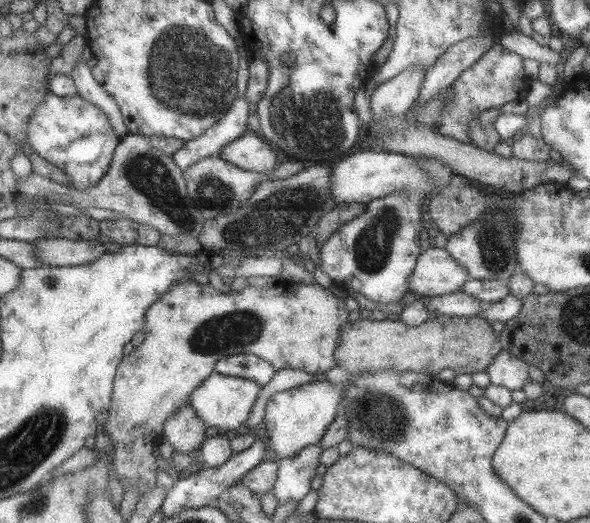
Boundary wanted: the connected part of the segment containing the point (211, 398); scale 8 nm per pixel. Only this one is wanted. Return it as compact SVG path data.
M215 372L192 394L191 406L198 411L198 416L209 428L218 428L221 434L236 434L251 416L251 407L262 387L247 378L226 376Z

